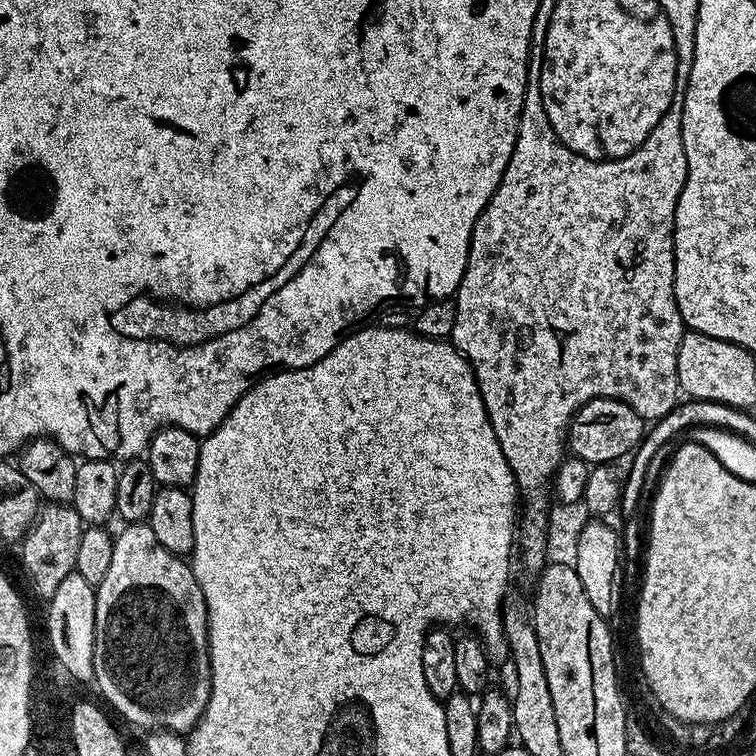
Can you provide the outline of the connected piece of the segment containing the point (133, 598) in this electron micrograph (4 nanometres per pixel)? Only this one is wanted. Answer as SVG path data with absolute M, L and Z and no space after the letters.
M141 522L139 524L124 524L121 527L121 532L118 531L114 536L114 555L112 561L110 561L110 571L106 573L106 578L102 578L102 582L95 585L96 589L96 609L94 610L94 674L92 680L94 684L100 687L102 695L108 699L107 707L111 709L113 713L117 712L124 720L129 720L132 724L137 724L138 727L144 728L143 730L163 730L165 732L175 732L177 734L187 734L195 728L196 723L200 721L200 716L204 712L204 707L210 696L210 690L212 689L212 675L210 674L210 662L208 661L208 611L206 610L206 604L202 598L202 588L198 586L198 578L194 578L192 573L192 565L183 555L166 550L166 546L162 546L162 542L158 542L158 538L154 535L154 530L150 530L150 526L147 522Z

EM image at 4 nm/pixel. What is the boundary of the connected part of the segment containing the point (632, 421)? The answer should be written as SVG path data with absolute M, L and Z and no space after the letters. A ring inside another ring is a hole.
M591 400L576 411L568 425L566 448L573 456L589 466L608 466L611 460L629 455L644 438L646 422L629 404L621 400Z

